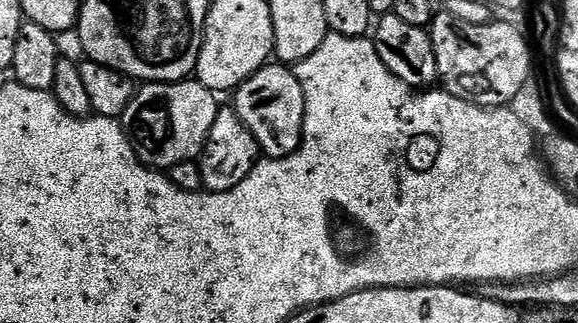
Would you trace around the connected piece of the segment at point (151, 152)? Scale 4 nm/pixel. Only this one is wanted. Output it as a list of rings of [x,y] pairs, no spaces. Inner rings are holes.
[[[194,78],[175,80],[172,84],[144,83],[135,93],[135,97],[125,106],[121,117],[123,133],[129,138],[137,158],[148,168],[166,170],[177,166],[177,162],[198,161],[207,145],[209,130],[213,130],[213,122],[221,107],[216,93],[210,92],[204,84]]]

